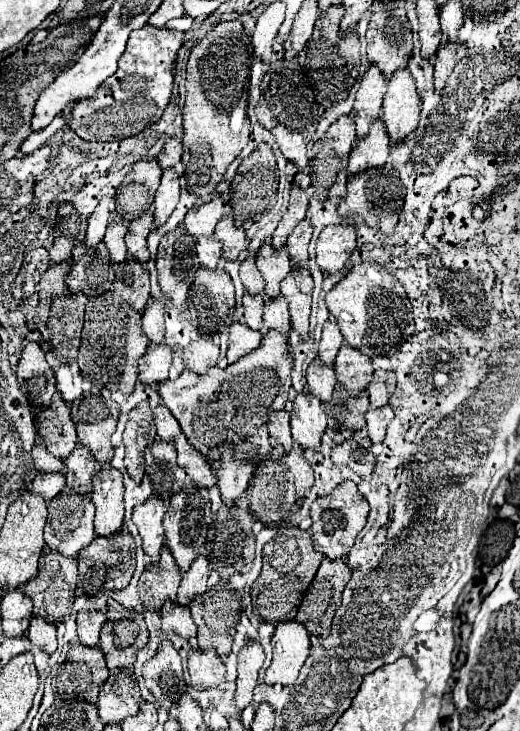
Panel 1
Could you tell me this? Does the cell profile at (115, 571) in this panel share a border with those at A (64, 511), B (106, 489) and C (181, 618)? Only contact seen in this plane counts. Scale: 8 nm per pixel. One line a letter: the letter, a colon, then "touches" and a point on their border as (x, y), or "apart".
A: touches (86, 546)
B: touches (108, 535)
C: apart

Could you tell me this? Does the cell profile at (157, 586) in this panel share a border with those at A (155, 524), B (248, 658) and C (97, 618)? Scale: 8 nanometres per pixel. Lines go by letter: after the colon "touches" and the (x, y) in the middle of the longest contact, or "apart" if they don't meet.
A: touches (159, 555)
B: apart
C: apart

